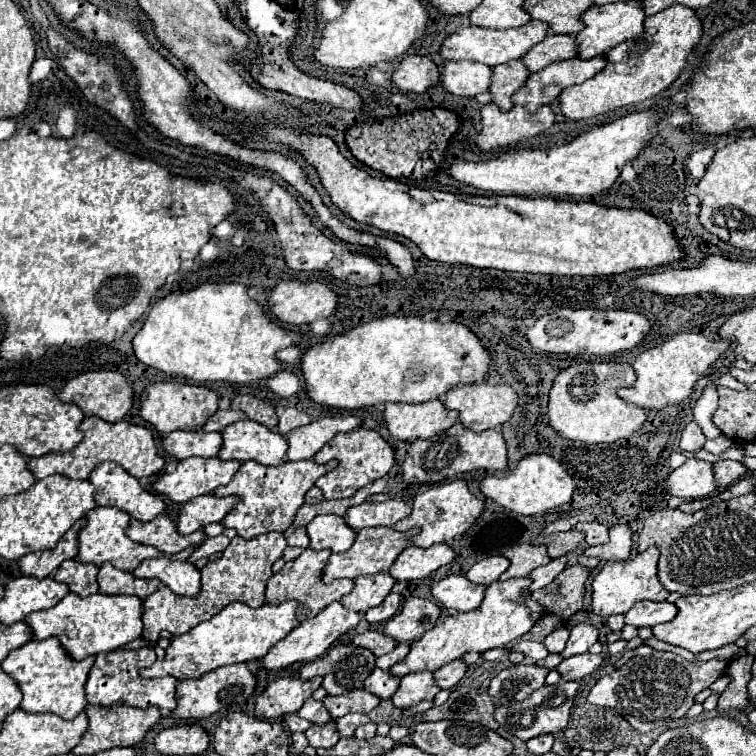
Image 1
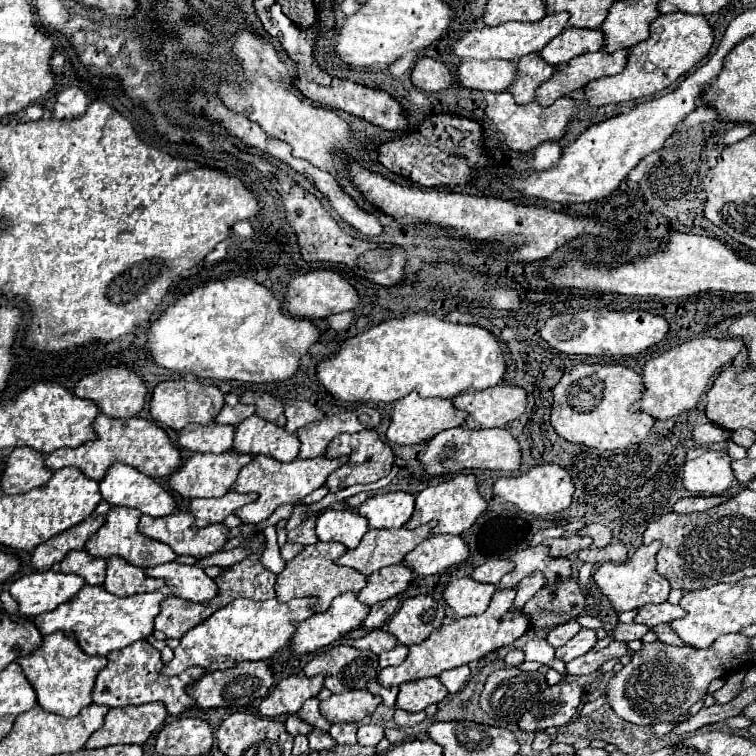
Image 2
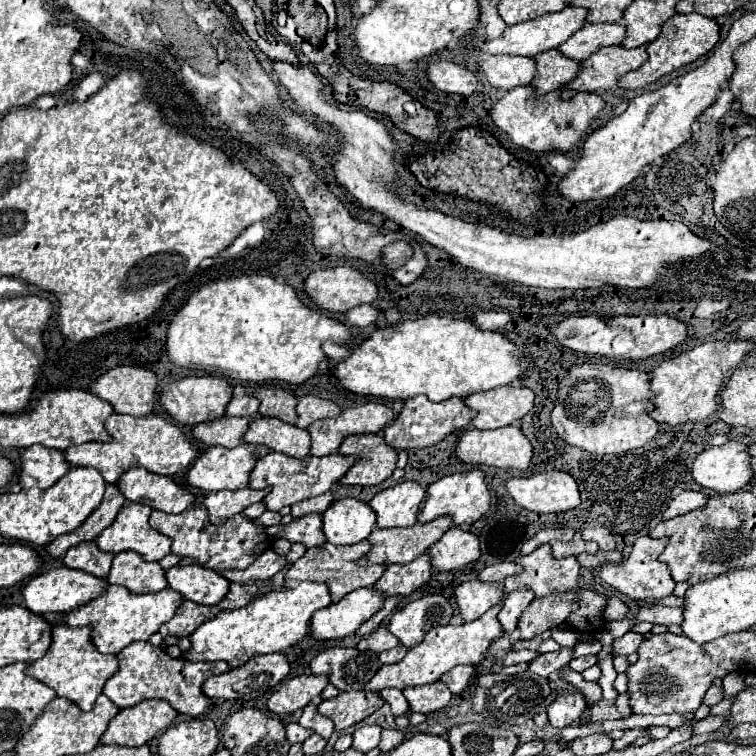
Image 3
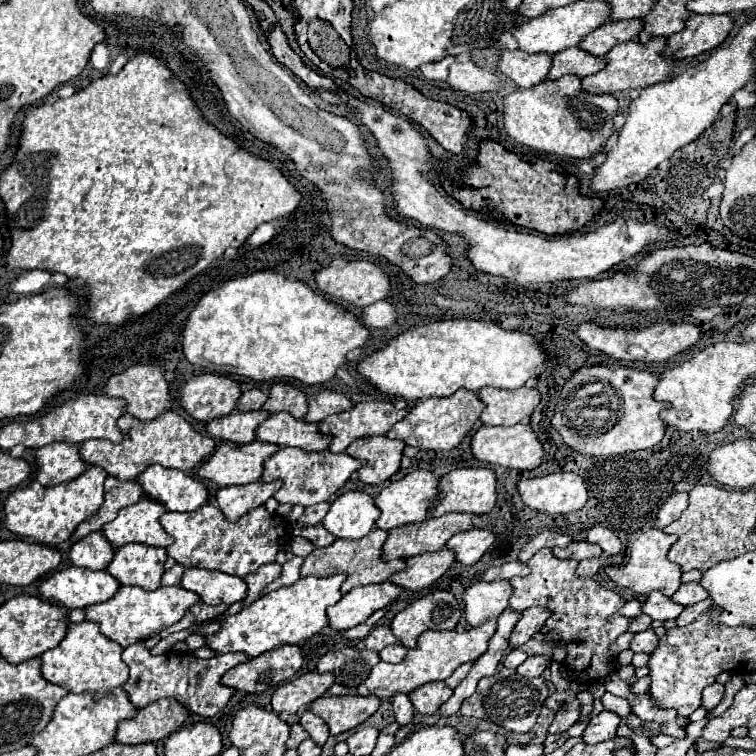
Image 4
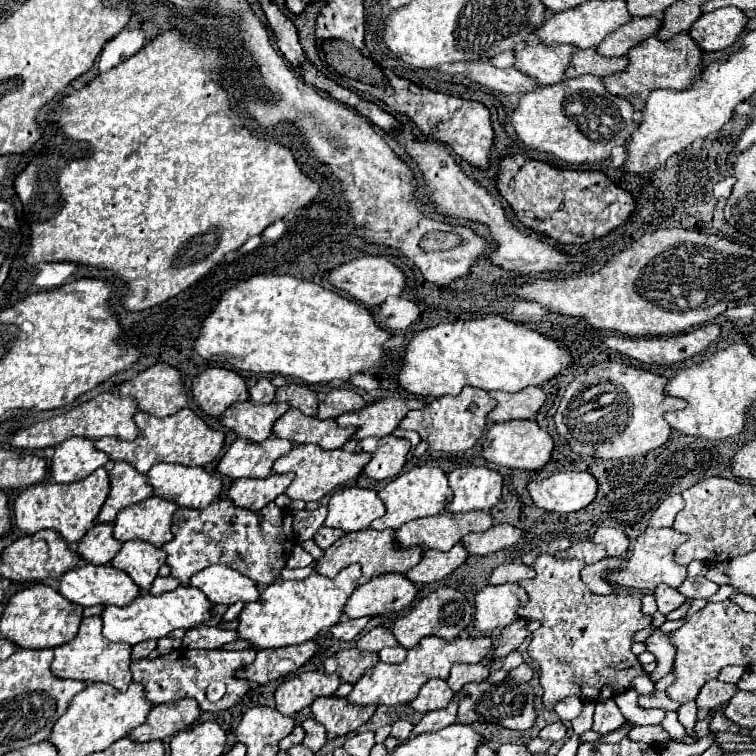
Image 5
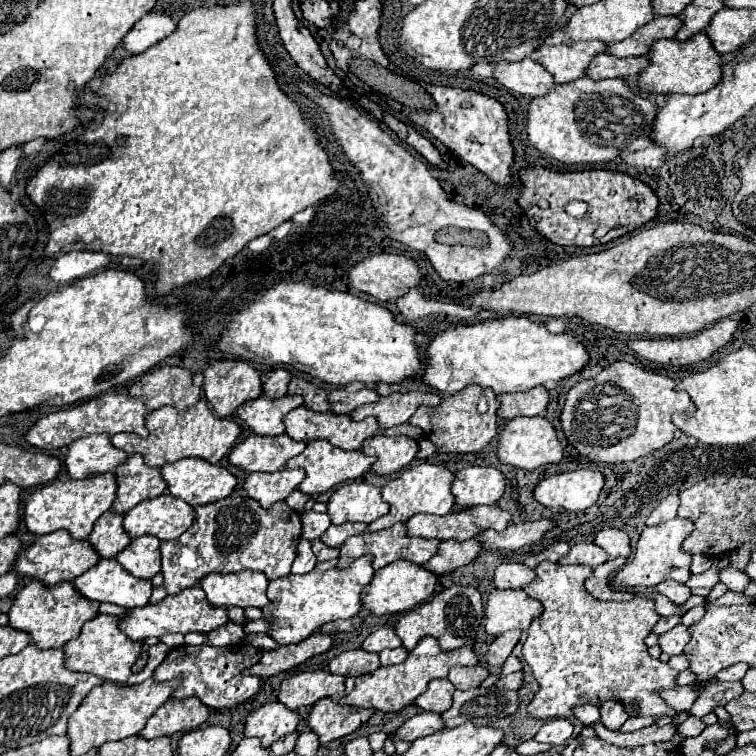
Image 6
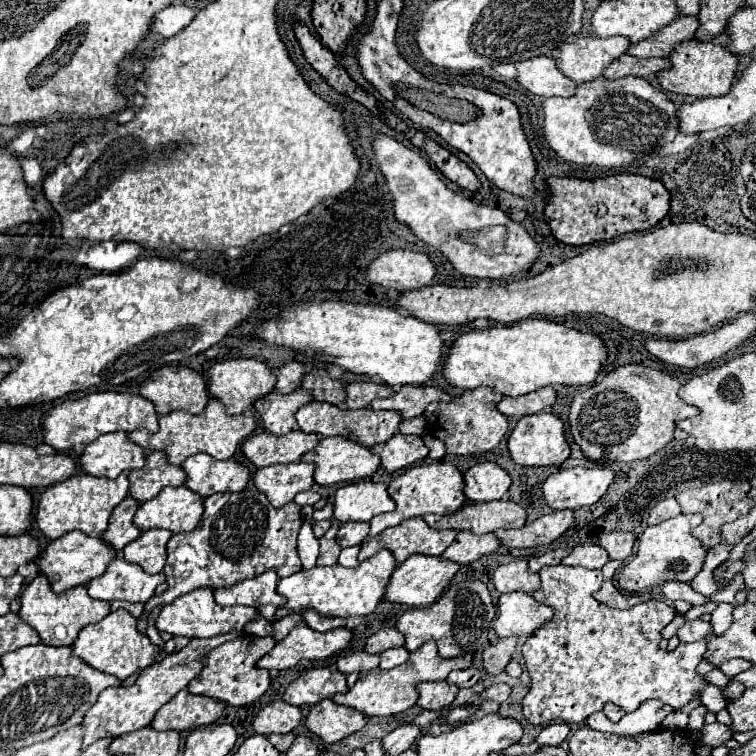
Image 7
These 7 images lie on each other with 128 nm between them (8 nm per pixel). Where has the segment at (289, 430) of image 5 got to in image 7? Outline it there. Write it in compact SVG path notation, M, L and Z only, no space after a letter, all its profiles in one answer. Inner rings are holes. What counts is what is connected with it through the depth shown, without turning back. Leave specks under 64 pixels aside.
M310 402L310 404L302 406L296 412L296 424L298 424L298 428L302 432L320 434L320 436L346 436L346 438L358 442L360 446L368 446L368 448L372 444L386 442L398 430L400 422L402 422L402 418L396 412L386 412L386 410L374 412L370 408L364 408L364 410L342 410L338 406L324 404L324 402Z

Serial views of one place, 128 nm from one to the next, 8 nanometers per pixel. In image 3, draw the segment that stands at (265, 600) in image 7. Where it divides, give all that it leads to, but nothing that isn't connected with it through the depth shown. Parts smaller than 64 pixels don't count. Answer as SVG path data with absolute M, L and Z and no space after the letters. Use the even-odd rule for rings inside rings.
M178 564L166 570L168 586L184 596L184 600L192 600L196 604L214 606L218 604L226 592L230 582L222 578L218 572L212 572L198 564Z

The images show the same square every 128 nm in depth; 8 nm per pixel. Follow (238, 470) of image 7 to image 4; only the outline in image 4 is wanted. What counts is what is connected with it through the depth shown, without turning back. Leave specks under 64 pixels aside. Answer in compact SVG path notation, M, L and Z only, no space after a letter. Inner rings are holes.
M158 464L140 472L134 482L142 486L148 498L176 512L198 510L208 498L208 490L198 478L192 478L180 470L168 470Z

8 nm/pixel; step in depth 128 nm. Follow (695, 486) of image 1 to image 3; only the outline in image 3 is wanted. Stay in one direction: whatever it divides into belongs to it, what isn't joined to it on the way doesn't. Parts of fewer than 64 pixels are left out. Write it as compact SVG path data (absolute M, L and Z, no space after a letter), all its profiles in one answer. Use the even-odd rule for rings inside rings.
M726 442L704 450L692 464L692 478L698 486L716 490L718 494L738 492L754 480L746 444Z

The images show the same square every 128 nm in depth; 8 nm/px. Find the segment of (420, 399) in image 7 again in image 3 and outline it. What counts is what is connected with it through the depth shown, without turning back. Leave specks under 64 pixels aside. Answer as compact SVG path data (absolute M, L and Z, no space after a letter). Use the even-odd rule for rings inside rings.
M364 402L342 410L336 418L316 420L308 426L312 438L312 456L328 456L336 454L342 440L350 434L368 434L380 432L394 420L394 412L386 404L378 402Z

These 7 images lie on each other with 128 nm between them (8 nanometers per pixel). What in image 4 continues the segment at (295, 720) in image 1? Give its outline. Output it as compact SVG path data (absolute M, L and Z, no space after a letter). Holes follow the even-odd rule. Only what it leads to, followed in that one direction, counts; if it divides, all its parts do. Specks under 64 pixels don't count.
M292 724L290 726L290 738L288 738L288 742L286 742L286 748L296 748L302 740L306 740L308 738L308 732L300 726L300 724Z

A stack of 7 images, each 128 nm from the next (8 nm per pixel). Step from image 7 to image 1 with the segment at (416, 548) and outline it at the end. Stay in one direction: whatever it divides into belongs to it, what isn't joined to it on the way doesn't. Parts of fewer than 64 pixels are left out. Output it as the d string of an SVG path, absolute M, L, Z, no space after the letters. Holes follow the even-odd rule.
M304 550L302 556L298 556L296 560L292 562L286 562L284 568L280 572L276 572L268 584L266 584L266 602L268 604L280 604L280 602L286 602L286 600L296 600L298 602L298 608L296 608L296 620L302 622L306 618L312 618L316 616L320 610L324 610L328 604L340 600L340 596L346 596L352 588L354 588L354 582L352 580L334 580L330 584L324 584L322 582L322 570L324 570L324 564L328 562L328 556L330 556L330 550L320 550L320 552L314 552L314 550Z

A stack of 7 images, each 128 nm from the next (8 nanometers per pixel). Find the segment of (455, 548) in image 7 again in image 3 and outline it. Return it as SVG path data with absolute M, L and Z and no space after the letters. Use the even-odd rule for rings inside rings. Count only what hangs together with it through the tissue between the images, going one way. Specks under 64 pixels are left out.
M418 556L416 560L408 562L408 564L394 564L388 566L382 574L382 578L374 584L374 588L378 592L382 592L384 596L408 596L412 594L416 588L420 588L422 584L428 582L430 578L430 556Z

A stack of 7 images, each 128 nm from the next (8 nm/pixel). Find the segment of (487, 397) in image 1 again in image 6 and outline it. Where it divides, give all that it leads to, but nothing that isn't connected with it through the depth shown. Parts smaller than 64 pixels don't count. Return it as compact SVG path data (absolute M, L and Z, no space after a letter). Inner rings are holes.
M544 386L530 388L526 392L516 392L516 394L500 394L500 408L498 416L500 418L518 418L518 416L538 416L546 410L548 406L548 392Z

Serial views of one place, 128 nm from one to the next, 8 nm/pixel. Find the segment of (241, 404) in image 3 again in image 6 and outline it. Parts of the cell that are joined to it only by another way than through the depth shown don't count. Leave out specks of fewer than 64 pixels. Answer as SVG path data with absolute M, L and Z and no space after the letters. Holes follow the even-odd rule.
M282 368L274 370L268 374L268 378L264 380L262 384L262 392L264 396L268 398L282 398L286 394L286 388L288 388L288 382L290 382L290 374Z

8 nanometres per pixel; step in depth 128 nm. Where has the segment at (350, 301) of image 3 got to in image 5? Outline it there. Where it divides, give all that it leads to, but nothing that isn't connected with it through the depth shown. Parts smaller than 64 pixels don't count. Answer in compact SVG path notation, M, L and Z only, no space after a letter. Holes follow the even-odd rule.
M364 256L330 270L328 282L334 284L338 290L344 290L352 300L372 308L372 306L380 306L388 296L400 296L406 284L406 276L400 268L396 268L384 256Z

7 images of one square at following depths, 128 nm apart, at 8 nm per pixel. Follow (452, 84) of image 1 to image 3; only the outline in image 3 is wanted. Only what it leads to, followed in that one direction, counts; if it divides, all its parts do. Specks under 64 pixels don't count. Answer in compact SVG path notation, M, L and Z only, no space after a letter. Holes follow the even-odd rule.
M486 56L486 58L478 60L478 70L484 72L490 86L502 88L502 90L512 90L516 86L528 86L532 82L532 78L536 74L536 64L532 58L524 58L524 56Z

